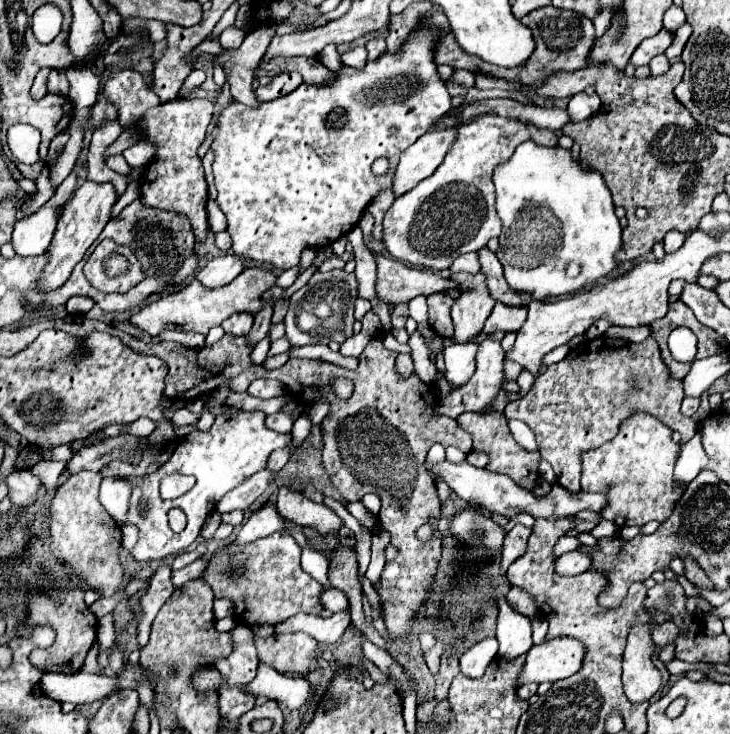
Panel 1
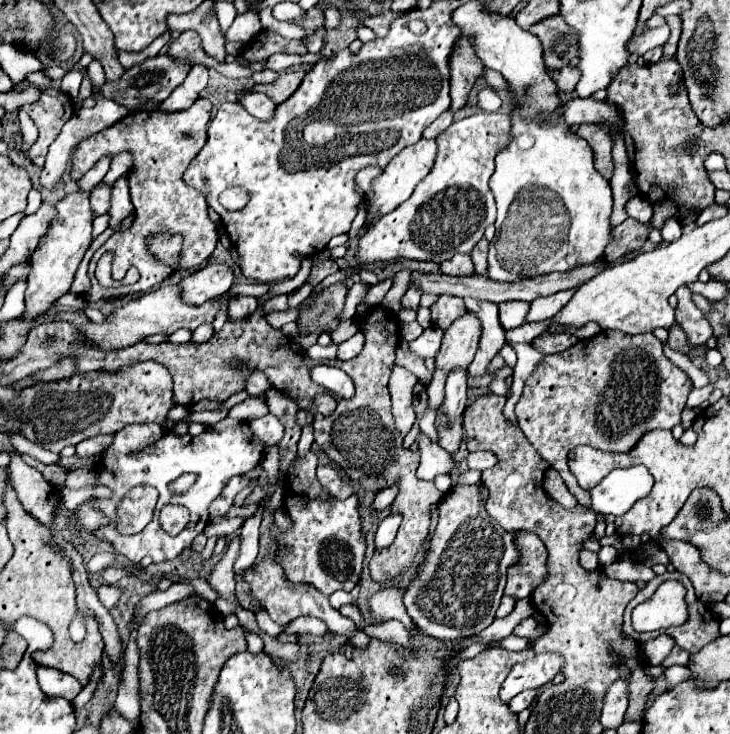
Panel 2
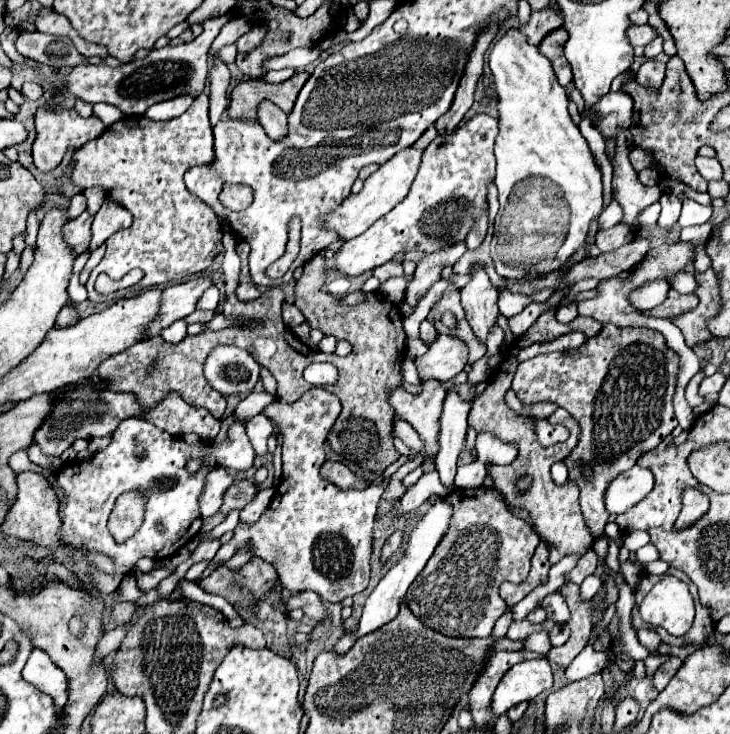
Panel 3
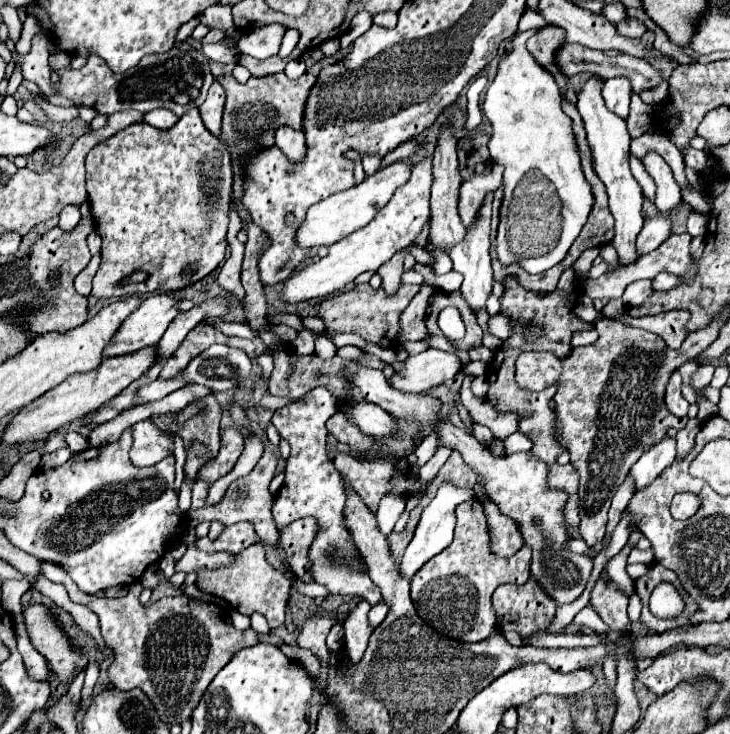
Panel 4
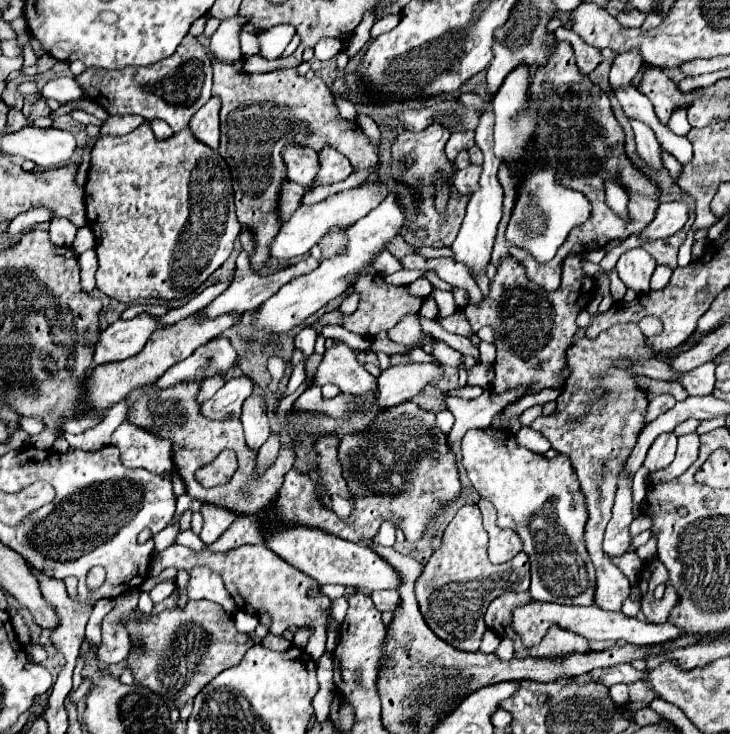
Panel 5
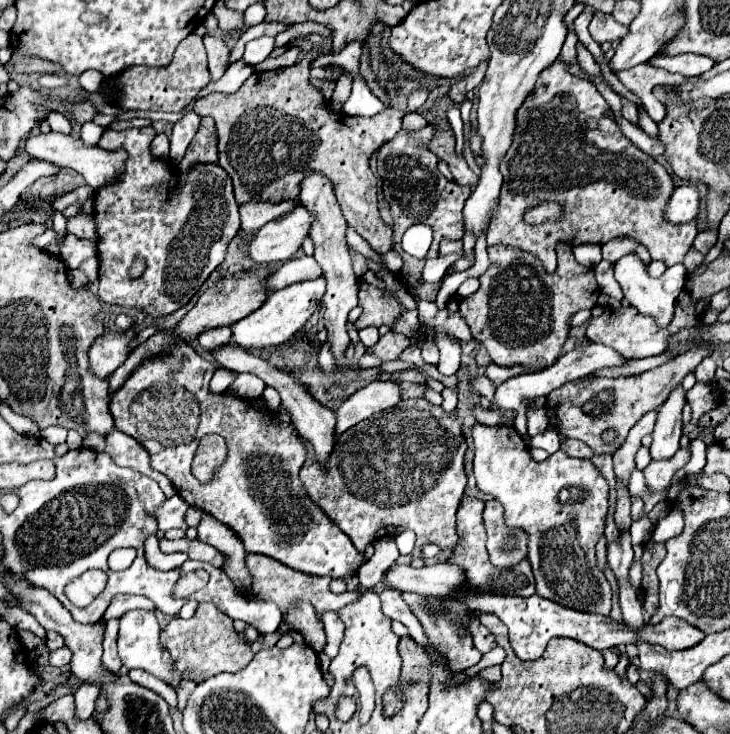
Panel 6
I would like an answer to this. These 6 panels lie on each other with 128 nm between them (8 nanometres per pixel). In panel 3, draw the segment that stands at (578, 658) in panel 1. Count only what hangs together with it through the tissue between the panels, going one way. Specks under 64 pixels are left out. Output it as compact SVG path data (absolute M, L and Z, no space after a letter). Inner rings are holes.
M536 658L536 660L524 660L524 662L518 662L516 666L512 666L504 678L500 680L496 692L494 692L494 698L492 698L492 710L494 714L504 714L508 712L514 704L518 702L524 702L524 700L532 700L536 698L540 692L552 688L552 668L550 668L550 662L546 658Z

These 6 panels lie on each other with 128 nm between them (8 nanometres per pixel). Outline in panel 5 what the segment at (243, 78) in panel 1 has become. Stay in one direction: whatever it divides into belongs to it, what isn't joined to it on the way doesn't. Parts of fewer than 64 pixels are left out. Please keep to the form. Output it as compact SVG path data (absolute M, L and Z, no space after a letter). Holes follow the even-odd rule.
M286 144L282 148L282 158L286 164L286 174L292 182L300 186L308 186L314 180L318 154L312 148L300 144Z

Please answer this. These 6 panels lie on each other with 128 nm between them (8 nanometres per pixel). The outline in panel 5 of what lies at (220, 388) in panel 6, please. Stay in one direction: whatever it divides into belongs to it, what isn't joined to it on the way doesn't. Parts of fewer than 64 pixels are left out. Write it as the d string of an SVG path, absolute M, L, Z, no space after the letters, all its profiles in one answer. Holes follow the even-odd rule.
M216 376L216 380L204 380L204 382L200 382L200 390L198 390L198 394L196 394L196 402L204 402L204 400L208 400L208 398L212 398L222 386L224 386L224 376Z

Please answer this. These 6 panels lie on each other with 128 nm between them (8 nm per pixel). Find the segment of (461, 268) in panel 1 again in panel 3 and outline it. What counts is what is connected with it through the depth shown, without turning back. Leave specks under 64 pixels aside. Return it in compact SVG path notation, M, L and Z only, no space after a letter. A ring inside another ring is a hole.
M458 244L456 248L450 248L448 252L434 252L432 256L424 256L416 266L414 278L408 282L406 302L414 308L416 302L426 294L426 290L436 280L440 280L440 272L446 266L454 266L464 252L466 252L466 244Z

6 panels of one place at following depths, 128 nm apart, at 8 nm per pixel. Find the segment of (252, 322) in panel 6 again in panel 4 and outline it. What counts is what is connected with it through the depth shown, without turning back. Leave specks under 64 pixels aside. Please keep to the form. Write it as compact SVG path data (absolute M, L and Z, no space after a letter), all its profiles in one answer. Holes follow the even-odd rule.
M426 156L422 162L418 162L414 166L410 180L396 190L396 194L386 204L386 208L382 208L380 214L376 214L376 218L366 228L356 230L352 236L332 244L326 258L306 266L300 274L286 280L286 288L282 294L284 300L286 302L300 302L300 300L312 300L312 298L322 300L322 298L330 296L332 292L342 290L358 274L368 272L368 270L376 272L384 262L388 262L392 258L394 252L398 252L406 246L412 246L416 242L416 238L420 236L422 228L426 224L430 224L430 218L432 218L432 210L430 210L430 202L428 202L432 182L434 182L432 158Z

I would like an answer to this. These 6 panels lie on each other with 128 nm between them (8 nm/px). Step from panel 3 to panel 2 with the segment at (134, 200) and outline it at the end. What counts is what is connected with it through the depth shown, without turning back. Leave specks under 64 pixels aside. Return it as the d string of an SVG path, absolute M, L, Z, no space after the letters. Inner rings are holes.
M200 96L188 110L180 112L164 112L164 110L140 110L130 112L124 120L116 122L112 128L106 128L104 132L82 140L82 144L76 148L72 156L72 178L80 180L90 166L94 166L102 156L106 154L120 154L124 150L134 154L132 168L128 172L128 184L130 184L130 196L136 210L136 220L128 232L112 234L92 256L88 276L92 280L92 288L86 294L88 302L98 302L106 296L120 296L120 294L136 294L146 292L160 284L166 276L170 276L176 270L194 270L198 268L212 252L218 242L216 224L208 216L208 204L202 192L188 186L184 182L184 172L188 170L188 164L192 158L200 152L206 140L208 120L210 120L212 104L206 96ZM162 228L182 234L184 236L184 248L182 256L176 268L168 268L164 264L158 264L156 258L146 250L146 236L152 232L160 232ZM108 250L114 250L112 264L112 276L115 280L122 280L130 266L136 266L140 272L138 284L132 286L118 286L118 288L104 288L94 278L94 268L100 256Z

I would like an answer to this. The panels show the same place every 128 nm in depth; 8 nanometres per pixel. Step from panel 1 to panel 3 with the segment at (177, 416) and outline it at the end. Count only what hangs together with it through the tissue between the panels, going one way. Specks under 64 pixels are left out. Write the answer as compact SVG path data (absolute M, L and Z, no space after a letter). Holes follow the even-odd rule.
M250 392L244 400L238 402L238 406L234 408L232 416L234 416L236 420L240 420L240 422L248 422L248 420L254 418L256 414L260 414L262 408L268 406L272 400L274 400L274 398L272 398L270 394L266 394L266 392Z

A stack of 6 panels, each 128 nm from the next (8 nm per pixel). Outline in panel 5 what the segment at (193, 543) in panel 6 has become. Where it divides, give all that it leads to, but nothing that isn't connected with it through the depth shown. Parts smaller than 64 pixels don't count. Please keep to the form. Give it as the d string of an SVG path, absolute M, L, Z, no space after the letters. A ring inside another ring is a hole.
M172 544L164 552L160 552L160 556L154 560L150 574L158 576L164 568L170 568L170 566L174 566L178 570L186 570L186 572L196 566L208 566L212 572L222 576L228 594L236 600L236 604L242 612L248 612L252 616L270 614L270 620L272 620L270 632L272 634L282 634L286 628L292 628L292 626L302 628L306 624L312 624L314 634L310 636L306 652L314 660L318 660L322 656L322 652L326 648L326 638L322 638L322 630L326 624L324 610L330 608L330 598L326 598L324 594L318 594L316 600L310 600L306 596L306 590L314 586L314 580L310 576L304 576L304 572L300 572L298 568L292 568L288 562L280 560L280 556L276 556L266 546L240 546L226 554L210 554L204 548L200 554L194 554L192 550L188 550L180 544Z

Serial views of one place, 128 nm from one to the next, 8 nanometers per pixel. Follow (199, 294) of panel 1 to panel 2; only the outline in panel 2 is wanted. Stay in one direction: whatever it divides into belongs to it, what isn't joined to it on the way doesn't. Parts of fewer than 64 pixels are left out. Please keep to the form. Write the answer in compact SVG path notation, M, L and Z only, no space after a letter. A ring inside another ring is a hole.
M170 284L170 286L160 286L158 290L152 290L148 294L144 294L138 300L130 300L128 304L116 308L116 312L112 316L108 316L106 324L94 324L88 322L80 328L80 332L84 334L84 338L88 342L98 344L100 348L124 348L128 344L136 344L140 342L144 336L150 334L172 334L180 328L186 330L196 330L200 324L210 324L214 322L218 310L222 308L222 304L228 304L234 296L230 296L228 292L224 296L218 296L214 300L208 300L200 306L190 306L182 300L182 292L180 292L180 284Z

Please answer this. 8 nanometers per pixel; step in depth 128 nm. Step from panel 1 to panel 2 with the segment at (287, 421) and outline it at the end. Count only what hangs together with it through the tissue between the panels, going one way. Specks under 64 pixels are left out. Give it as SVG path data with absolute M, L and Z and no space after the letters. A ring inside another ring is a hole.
M266 414L262 418L252 420L250 428L252 432L256 432L256 436L260 436L260 440L264 440L264 446L278 444L284 436L284 426L274 414Z

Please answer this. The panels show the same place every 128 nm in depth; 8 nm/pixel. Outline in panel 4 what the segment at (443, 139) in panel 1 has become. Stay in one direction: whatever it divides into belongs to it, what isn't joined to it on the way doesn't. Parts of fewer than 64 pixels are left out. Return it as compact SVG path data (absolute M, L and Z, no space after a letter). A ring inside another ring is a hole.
M398 160L386 168L380 168L376 174L366 176L362 184L356 184L340 194L332 194L330 198L322 200L320 204L314 204L308 214L304 224L300 226L298 234L296 234L296 244L304 246L304 248L312 248L312 246L332 246L334 242L350 236L352 232L364 228L386 204L388 200L394 196L394 192L406 184L406 180L412 174L412 164L406 160Z

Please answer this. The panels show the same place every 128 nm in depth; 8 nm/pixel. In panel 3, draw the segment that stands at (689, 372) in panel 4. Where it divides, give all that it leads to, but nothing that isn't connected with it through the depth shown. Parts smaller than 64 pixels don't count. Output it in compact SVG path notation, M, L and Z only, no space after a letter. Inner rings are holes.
M700 369L697 374L695 374L685 389L685 398L691 408L695 408L703 403L704 398L699 396L698 388L702 380L704 379L703 369Z

